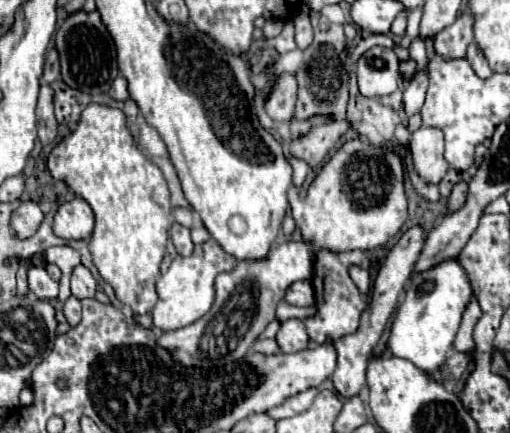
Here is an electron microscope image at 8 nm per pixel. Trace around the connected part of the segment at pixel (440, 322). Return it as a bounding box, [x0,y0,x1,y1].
[388,259,472,373]

